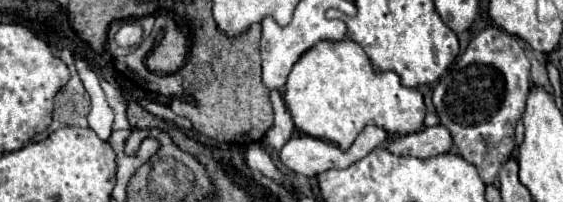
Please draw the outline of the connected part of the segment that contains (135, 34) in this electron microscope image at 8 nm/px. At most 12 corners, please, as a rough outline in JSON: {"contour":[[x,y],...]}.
{"contour":[[125,23],[115,35],[121,47],[139,45],[143,31]]}

